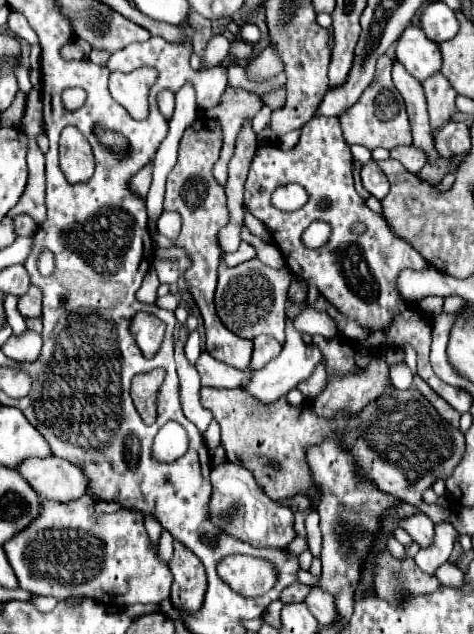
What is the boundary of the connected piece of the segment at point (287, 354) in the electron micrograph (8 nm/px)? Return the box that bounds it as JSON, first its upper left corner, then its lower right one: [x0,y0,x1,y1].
[240,320,322,404]

